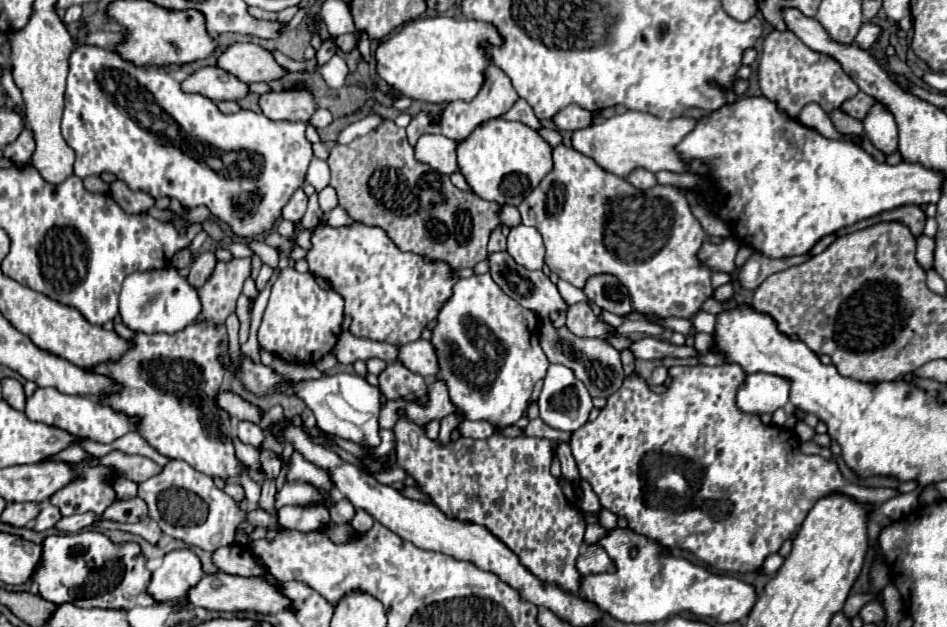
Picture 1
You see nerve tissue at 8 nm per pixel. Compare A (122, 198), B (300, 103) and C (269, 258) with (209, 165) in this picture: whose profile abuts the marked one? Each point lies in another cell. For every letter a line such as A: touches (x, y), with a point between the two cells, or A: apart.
A: touches (137, 189)
B: touches (281, 119)
C: touches (253, 237)

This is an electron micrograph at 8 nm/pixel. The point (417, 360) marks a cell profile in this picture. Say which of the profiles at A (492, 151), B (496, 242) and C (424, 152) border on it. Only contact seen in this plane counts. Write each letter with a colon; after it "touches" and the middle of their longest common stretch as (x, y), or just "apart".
A: apart
B: apart
C: apart

